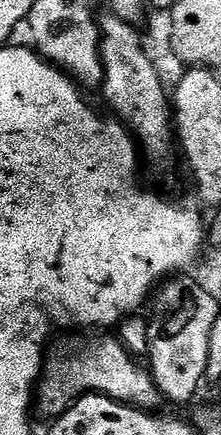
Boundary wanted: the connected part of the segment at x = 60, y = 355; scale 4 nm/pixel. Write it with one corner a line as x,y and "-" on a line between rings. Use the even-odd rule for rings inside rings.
71,335
60,336
63,338
59,342
56,340
46,354
45,372
37,385
38,412
40,409
47,419
54,419
80,397
89,393
102,393
105,397
123,401
127,405
137,405
148,411
156,408
155,404
161,401
161,394
155,387
150,368
142,360
132,356
118,336
67,336

